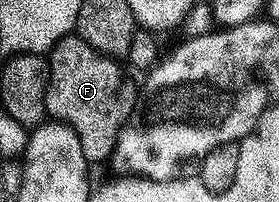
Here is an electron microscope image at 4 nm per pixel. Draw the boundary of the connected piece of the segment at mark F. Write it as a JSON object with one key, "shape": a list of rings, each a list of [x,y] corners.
{"shape":[[[72,33],[57,40],[49,52],[49,81],[45,93],[47,115],[69,125],[81,143],[88,164],[110,160],[119,140],[119,130],[127,123],[135,108],[137,87],[127,80],[120,64],[109,55],[102,55],[93,45]]]}

